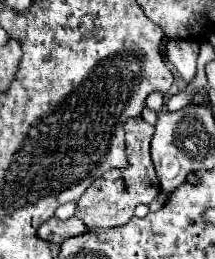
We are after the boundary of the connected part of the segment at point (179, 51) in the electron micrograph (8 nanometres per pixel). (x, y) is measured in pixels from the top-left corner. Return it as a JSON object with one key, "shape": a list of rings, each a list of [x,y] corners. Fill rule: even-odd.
{"shape":[[[168,40],[164,46],[164,56],[176,66],[184,82],[192,82],[196,76],[196,58],[198,48],[192,40]]]}

